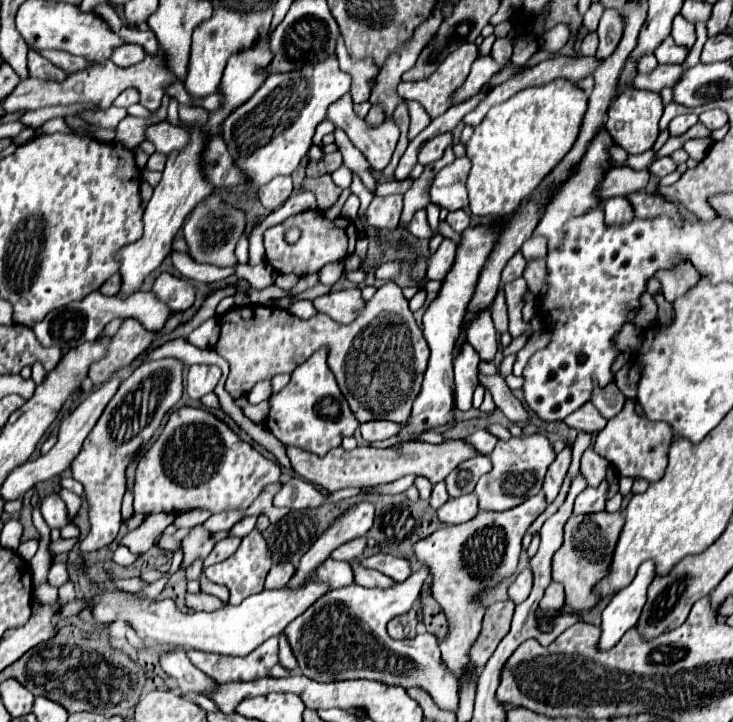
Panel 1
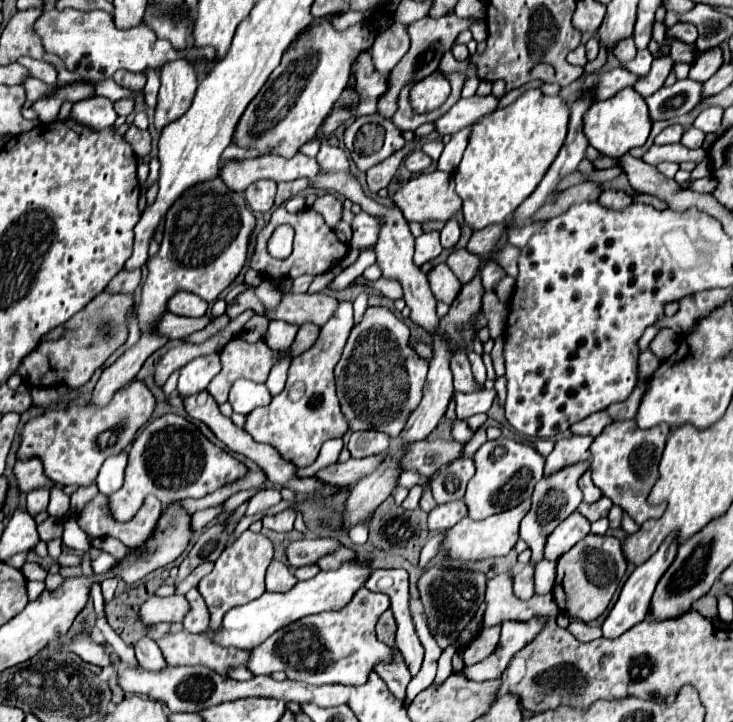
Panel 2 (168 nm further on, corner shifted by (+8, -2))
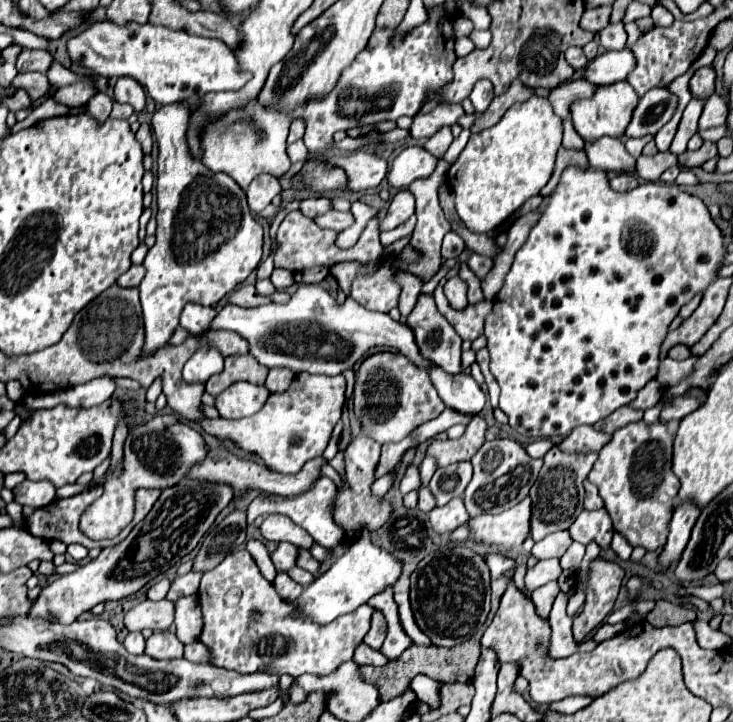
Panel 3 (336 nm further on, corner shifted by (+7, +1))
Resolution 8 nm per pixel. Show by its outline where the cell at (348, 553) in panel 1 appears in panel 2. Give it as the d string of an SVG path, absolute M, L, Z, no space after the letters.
M325 537L323 539L303 539L303 541L295 541L287 549L289 567L297 569L297 567L303 567L303 565L317 563L321 557L333 553L339 547L343 547L341 541L337 541L337 539L325 539Z

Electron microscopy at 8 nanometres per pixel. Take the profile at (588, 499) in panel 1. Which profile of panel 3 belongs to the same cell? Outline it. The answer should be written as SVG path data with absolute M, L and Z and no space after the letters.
M554 532L554 534L548 534L546 538L542 538L540 542L534 544L532 556L536 556L538 560L560 558L568 550L570 544L572 544L572 540L568 538L568 532Z

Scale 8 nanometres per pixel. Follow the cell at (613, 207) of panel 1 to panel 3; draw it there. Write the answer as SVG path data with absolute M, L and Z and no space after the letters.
M618 174L618 176L614 176L612 180L610 180L610 186L614 188L614 190L620 190L620 192L628 192L628 190L632 190L632 188L636 188L640 184L640 180L636 178L636 176L632 176L632 174Z

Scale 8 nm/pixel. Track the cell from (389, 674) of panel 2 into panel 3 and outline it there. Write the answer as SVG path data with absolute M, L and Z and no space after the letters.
M364 642L356 648L352 660L354 660L356 664L370 664L370 666L382 666L382 664L388 662L386 658L382 658L382 654L380 654L378 650L372 650L372 648L366 646Z

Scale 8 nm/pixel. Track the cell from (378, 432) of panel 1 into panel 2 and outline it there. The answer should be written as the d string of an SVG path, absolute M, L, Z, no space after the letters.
M355 431L349 439L347 449L351 451L351 457L369 457L369 455L377 455L383 453L389 447L391 437L387 433L381 431Z

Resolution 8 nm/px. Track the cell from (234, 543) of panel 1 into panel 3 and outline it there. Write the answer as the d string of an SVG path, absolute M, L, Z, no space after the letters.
M188 572L186 576L178 576L172 584L170 584L170 590L166 594L166 598L170 602L176 602L178 598L182 596L192 596L196 594L198 586L200 586L200 580L202 580L202 572Z

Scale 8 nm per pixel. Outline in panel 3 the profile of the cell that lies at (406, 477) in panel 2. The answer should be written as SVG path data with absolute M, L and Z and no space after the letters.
M426 456L424 458L424 462L420 464L420 476L422 476L422 486L426 486L428 482L430 482L430 478L432 478L432 474L436 472L436 458L432 458L432 456Z

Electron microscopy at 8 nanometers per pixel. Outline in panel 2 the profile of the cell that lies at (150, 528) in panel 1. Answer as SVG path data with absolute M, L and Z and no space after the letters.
M101 553L97 559L93 559L93 571L97 573L97 575L105 575L107 571L111 571L115 565L117 565L119 561L111 555L111 553Z

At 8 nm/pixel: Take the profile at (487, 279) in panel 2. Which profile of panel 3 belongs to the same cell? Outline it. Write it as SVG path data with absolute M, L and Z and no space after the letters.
M472 254L472 256L466 260L466 266L468 266L478 278L484 278L484 274L488 274L488 270L492 268L492 258L480 256L480 254Z

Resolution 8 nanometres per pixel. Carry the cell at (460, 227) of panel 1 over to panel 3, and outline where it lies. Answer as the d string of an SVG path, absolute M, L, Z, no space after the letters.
M448 232L442 242L442 258L444 260L458 258L462 252L464 252L464 240L460 236L456 236L456 232Z

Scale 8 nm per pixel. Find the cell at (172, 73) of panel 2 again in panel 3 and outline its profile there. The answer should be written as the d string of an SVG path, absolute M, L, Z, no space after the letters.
M180 102L176 106L162 106L160 110L156 110L152 126L159 150L156 184L158 212L156 244L146 254L146 276L138 286L146 326L144 352L154 352L156 348L168 344L168 338L178 326L180 312L188 302L200 306L216 306L228 292L232 292L256 270L262 258L262 226L252 218L246 194L240 190L240 186L236 186L236 182L232 182L232 178L228 178L226 174L210 172L188 150L188 102Z

